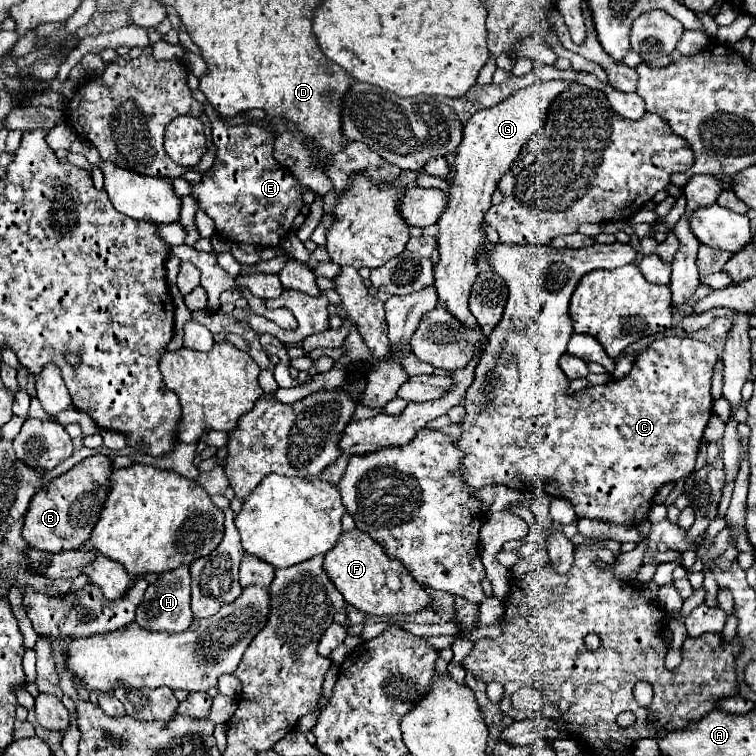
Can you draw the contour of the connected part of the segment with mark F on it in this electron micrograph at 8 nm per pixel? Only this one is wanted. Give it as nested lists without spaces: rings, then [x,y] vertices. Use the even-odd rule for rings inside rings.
[[[352,529],[338,537],[336,547],[324,555],[324,569],[334,581],[336,589],[344,595],[346,603],[368,615],[410,615],[430,603],[424,587],[414,577],[410,577],[410,573],[396,559],[388,559],[384,549],[360,529]]]

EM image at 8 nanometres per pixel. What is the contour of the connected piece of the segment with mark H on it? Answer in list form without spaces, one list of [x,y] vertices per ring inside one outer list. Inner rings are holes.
[[[178,567],[158,575],[158,581],[146,589],[146,595],[136,611],[136,623],[146,631],[186,631],[192,623],[190,611],[190,571]]]

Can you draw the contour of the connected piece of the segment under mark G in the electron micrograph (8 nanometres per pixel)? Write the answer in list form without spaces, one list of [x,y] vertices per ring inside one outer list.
[[[544,81],[536,83],[532,87],[516,91],[506,101],[482,109],[474,113],[468,123],[464,125],[464,137],[456,149],[456,161],[450,165],[450,179],[438,179],[428,173],[420,173],[418,185],[430,187],[430,189],[442,189],[448,195],[448,205],[442,213],[442,217],[436,221],[438,225],[438,253],[440,261],[434,267],[436,275],[436,291],[438,301],[446,309],[450,309],[452,315],[456,315],[462,325],[476,329],[478,323],[474,321],[474,315],[468,309],[468,297],[470,287],[478,275],[476,261],[478,255],[486,249],[486,233],[484,233],[484,213],[492,207],[490,197],[496,191],[496,185],[504,173],[510,171],[510,165],[518,159],[518,153],[522,145],[540,131],[542,119],[550,107],[550,103],[556,99],[558,93],[568,89],[568,81]]]

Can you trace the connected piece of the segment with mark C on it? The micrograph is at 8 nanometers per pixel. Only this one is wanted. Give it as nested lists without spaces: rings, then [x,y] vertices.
[[[498,243],[492,245],[486,253],[488,263],[494,267],[494,271],[504,277],[506,285],[508,285],[508,305],[504,309],[504,317],[502,321],[492,329],[482,361],[476,367],[476,377],[474,383],[468,387],[466,391],[466,417],[460,423],[464,433],[458,441],[458,447],[464,451],[464,461],[462,461],[462,477],[468,485],[472,485],[474,489],[482,489],[486,485],[508,485],[512,489],[528,489],[532,483],[538,483],[544,487],[544,491],[548,491],[554,497],[564,497],[568,499],[574,509],[576,515],[582,517],[590,517],[590,519],[602,519],[602,521],[610,521],[610,523],[622,523],[622,525],[640,525],[646,517],[648,511],[652,507],[652,499],[656,495],[656,491],[670,483],[670,481],[680,481],[684,475],[692,473],[694,465],[696,465],[696,455],[698,455],[698,445],[702,441],[704,429],[708,425],[708,419],[712,415],[712,397],[710,397],[710,381],[712,381],[712,369],[718,361],[718,353],[712,345],[690,339],[690,337],[664,337],[654,341],[648,349],[640,351],[636,357],[636,363],[632,367],[632,371],[620,379],[620,381],[610,381],[606,385],[598,385],[598,387],[586,387],[584,391],[576,393],[574,397],[568,395],[568,385],[570,381],[566,379],[566,375],[562,373],[558,359],[564,355],[564,349],[572,337],[572,319],[568,313],[568,305],[570,305],[570,297],[578,285],[578,281],[594,271],[594,269],[616,269],[628,263],[636,261],[636,249],[632,245],[624,245],[624,243],[612,243],[612,245],[592,245],[586,249],[552,249],[546,245],[506,245],[506,243]]]

